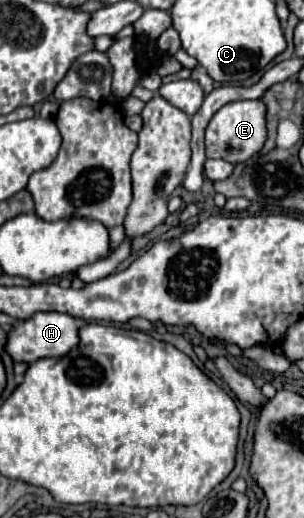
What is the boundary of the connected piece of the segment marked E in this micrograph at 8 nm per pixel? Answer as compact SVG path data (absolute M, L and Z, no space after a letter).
M262 99L256 101L232 101L218 109L206 127L206 157L224 159L232 165L244 163L254 157L266 143L266 105Z

